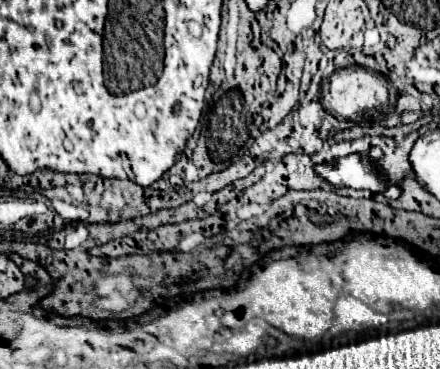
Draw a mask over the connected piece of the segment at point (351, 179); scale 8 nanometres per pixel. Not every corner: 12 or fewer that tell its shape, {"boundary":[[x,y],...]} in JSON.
{"boundary":[[378,146],[368,152],[322,162],[314,172],[332,188],[354,188],[402,196],[402,186],[392,184],[380,164]]}

